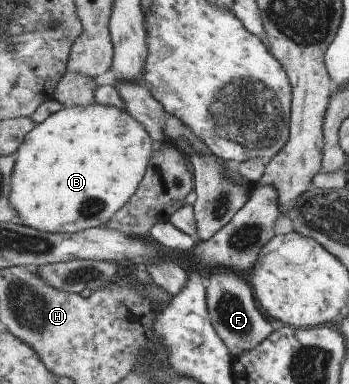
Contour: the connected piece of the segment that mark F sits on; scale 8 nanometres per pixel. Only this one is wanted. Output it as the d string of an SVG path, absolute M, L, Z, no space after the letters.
M219 268L208 275L210 283L207 297L212 326L217 330L223 343L227 344L233 357L237 359L241 354L251 351L263 343L274 332L273 325L257 309L256 295L253 295L247 277L229 268Z

